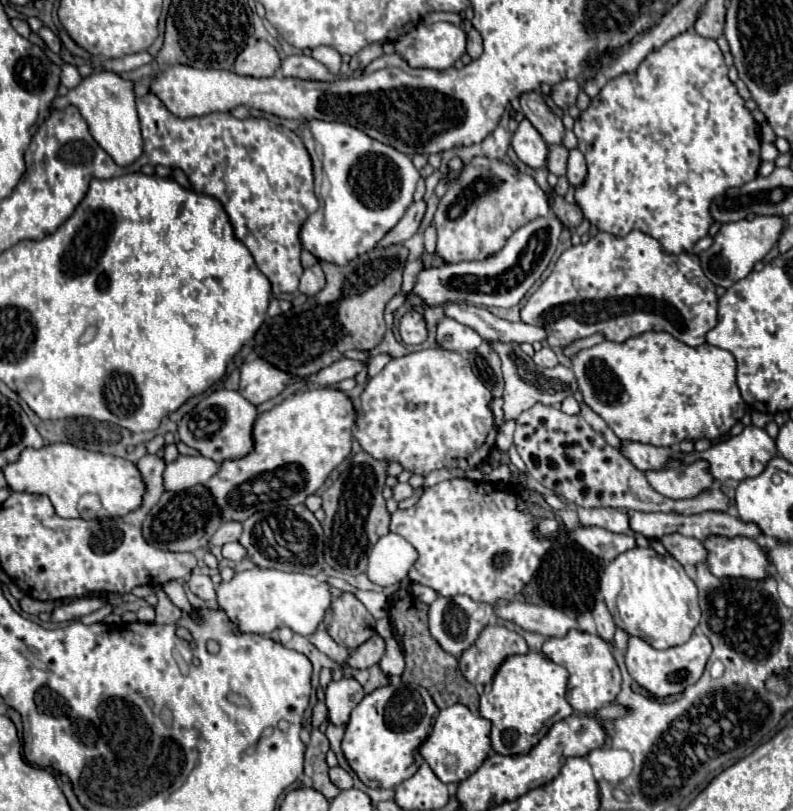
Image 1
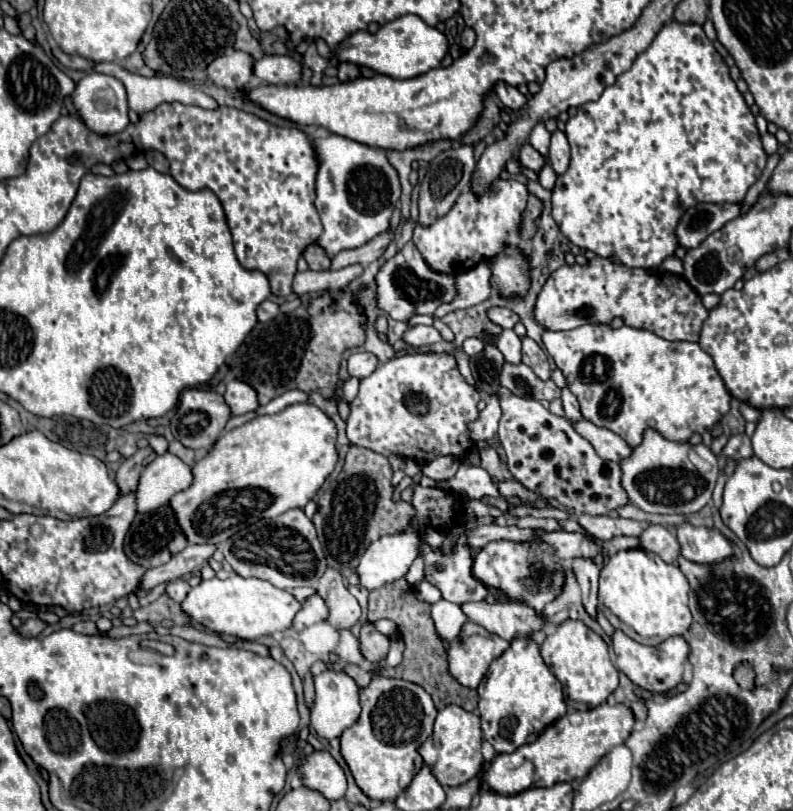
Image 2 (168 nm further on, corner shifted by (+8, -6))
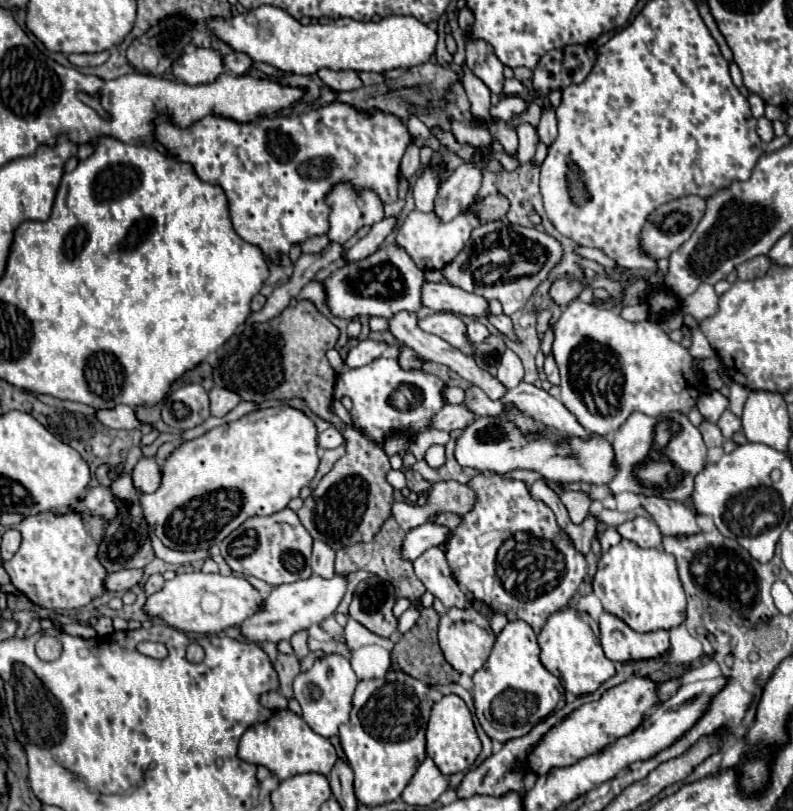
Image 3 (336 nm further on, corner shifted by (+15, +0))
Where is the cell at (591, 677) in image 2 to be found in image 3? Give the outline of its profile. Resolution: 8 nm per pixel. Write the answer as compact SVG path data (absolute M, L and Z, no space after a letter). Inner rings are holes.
M566 607L548 617L546 625L538 633L538 645L542 649L540 653L542 665L550 673L554 673L560 679L566 693L574 697L594 693L604 681L608 681L616 673L614 663L608 661L602 651L599 635L598 622L589 614L582 613L574 607Z

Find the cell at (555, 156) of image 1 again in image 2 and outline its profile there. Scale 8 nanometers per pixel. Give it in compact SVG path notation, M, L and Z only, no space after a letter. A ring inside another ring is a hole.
M525 143L525 145L521 147L517 159L519 159L519 163L521 163L523 167L533 169L533 171L539 171L539 169L545 165L545 159L543 159L543 157L541 157L529 143Z

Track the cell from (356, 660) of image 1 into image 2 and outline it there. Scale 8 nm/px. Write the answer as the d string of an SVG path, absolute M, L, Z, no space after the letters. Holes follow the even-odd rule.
M363 623L361 625L361 633L359 633L359 641L361 641L361 651L367 659L383 659L389 651L389 637L379 633L373 623Z

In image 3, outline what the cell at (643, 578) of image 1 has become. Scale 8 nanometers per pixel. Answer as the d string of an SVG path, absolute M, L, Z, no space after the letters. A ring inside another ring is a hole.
M622 539L616 547L610 547L598 559L598 569L592 579L592 587L595 595L601 600L604 610L620 617L628 627L632 627L638 633L650 633L658 629L668 631L672 627L678 627L686 619L686 597L678 579L676 559L666 551L642 549L636 543Z

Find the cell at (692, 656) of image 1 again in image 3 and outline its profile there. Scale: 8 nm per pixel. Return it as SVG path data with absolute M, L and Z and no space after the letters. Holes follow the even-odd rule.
M606 611L600 615L600 641L606 657L616 665L660 659L670 649L668 631L636 633L622 619Z

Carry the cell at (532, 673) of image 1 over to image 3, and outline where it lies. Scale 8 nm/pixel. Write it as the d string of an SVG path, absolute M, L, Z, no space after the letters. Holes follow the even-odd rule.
M516 619L502 629L502 633L496 637L488 661L480 671L474 673L474 709L482 729L490 739L506 743L510 739L524 737L532 731L534 725L556 711L564 689L560 679L544 669L538 653L540 647L536 643L536 633L528 623Z

